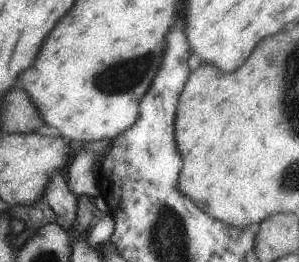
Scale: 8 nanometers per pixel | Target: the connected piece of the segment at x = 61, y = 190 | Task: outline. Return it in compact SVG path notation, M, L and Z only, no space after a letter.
M55 171L47 182L42 197L55 216L52 222L68 231L75 219L77 197L68 190L64 178L60 176L58 171Z

